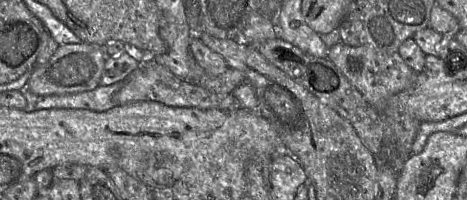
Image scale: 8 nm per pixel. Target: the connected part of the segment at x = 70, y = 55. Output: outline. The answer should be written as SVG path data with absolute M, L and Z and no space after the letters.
M86 42L59 45L46 64L36 65L31 71L26 88L41 96L76 94L94 90L100 86L106 58L104 46Z

